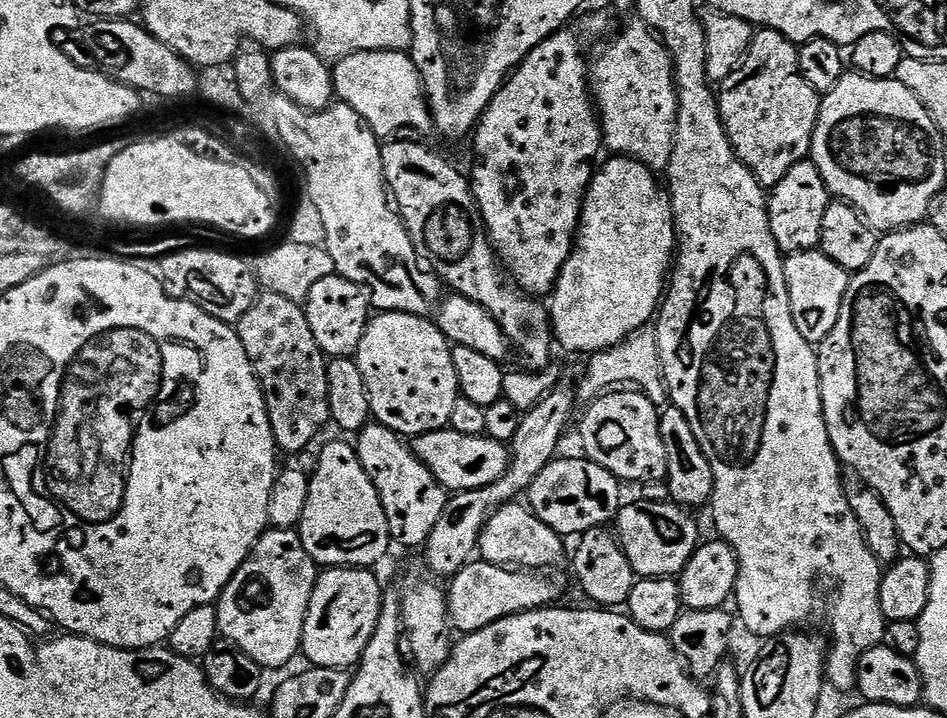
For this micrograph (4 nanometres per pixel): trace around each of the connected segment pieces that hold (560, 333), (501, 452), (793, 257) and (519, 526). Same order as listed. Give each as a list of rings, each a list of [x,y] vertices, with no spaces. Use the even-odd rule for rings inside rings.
[[[613,155],[612,160],[608,160],[604,165],[601,163],[595,169],[592,177],[592,183],[588,185],[588,190],[584,194],[584,204],[580,208],[580,226],[576,230],[576,243],[572,245],[572,253],[564,269],[556,279],[556,287],[550,293],[550,319],[552,321],[552,334],[557,345],[560,344],[568,352],[584,352],[591,354],[601,352],[607,348],[618,346],[627,340],[630,334],[641,331],[648,319],[651,321],[657,315],[658,309],[662,303],[662,297],[666,292],[666,281],[670,276],[670,269],[674,264],[674,253],[678,248],[678,237],[676,234],[676,221],[672,218],[671,199],[660,184],[656,181],[657,173],[653,169],[647,168],[642,162],[633,160],[630,156]]]
[[[450,427],[411,437],[410,447],[412,453],[424,463],[426,470],[430,470],[430,474],[434,474],[434,478],[438,478],[440,485],[450,494],[490,486],[506,472],[510,459],[509,445],[486,434],[458,434],[458,430]]]
[[[819,250],[791,253],[784,261],[784,273],[794,326],[802,338],[818,346],[828,337],[830,330],[834,330],[834,322],[838,322],[842,298],[848,289],[849,273]]]
[[[509,502],[500,505],[493,511],[480,531],[478,545],[479,559],[488,564],[515,566],[520,570],[548,570],[551,564],[565,559],[565,541],[546,522],[542,522],[532,512],[532,509],[520,502]],[[521,504],[521,505],[520,505]]]

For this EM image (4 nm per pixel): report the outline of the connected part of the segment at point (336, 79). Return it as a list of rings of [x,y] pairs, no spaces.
[[[351,52],[346,58],[331,65],[332,90],[339,103],[350,106],[368,123],[368,128],[378,138],[392,138],[403,128],[417,128],[429,131],[432,117],[428,115],[428,102],[424,98],[424,87],[420,85],[420,75],[408,52]]]

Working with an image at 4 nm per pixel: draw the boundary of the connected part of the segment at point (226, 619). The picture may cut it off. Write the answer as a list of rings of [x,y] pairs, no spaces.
[[[275,527],[265,531],[260,541],[252,547],[252,553],[232,575],[228,585],[220,591],[220,599],[214,605],[220,636],[229,644],[238,646],[242,654],[254,658],[254,662],[258,662],[265,670],[286,667],[300,652],[306,610],[317,575],[318,565],[310,558],[310,554],[306,554],[306,546],[302,546],[299,531]]]

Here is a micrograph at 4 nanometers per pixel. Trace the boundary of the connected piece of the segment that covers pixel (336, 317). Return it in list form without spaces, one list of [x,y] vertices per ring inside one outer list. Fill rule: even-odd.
[[[342,275],[328,276],[311,286],[308,298],[302,307],[310,322],[314,342],[318,342],[325,357],[355,357],[370,319],[370,301],[364,289]]]

